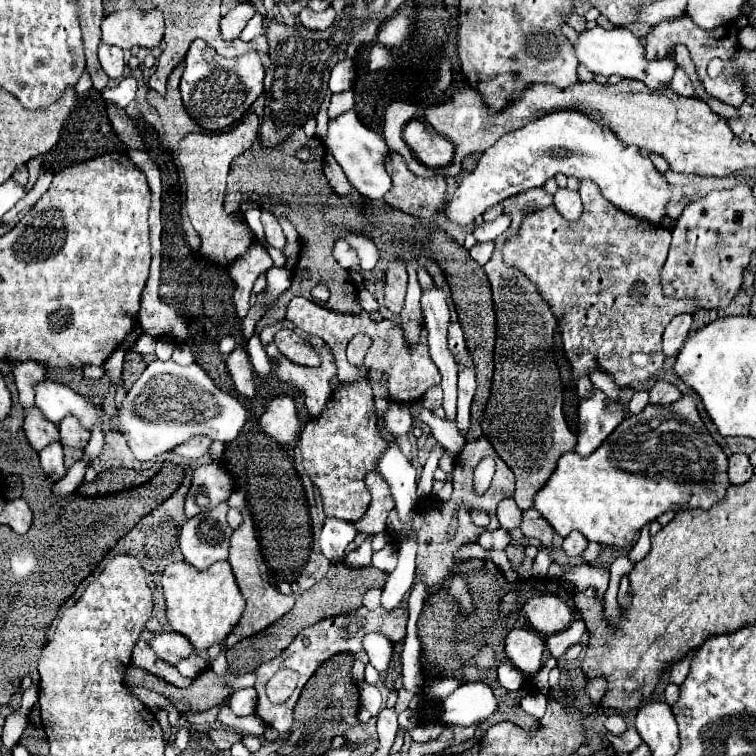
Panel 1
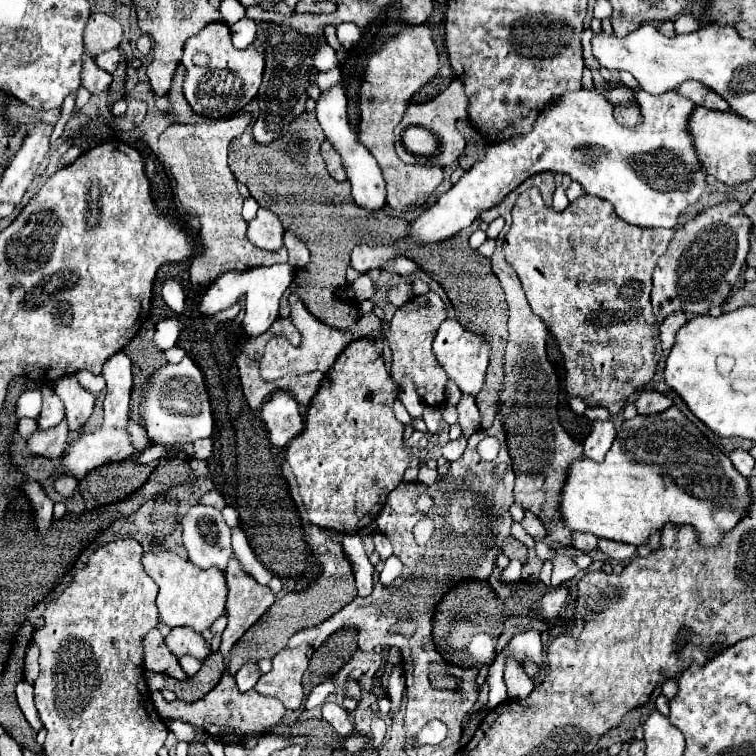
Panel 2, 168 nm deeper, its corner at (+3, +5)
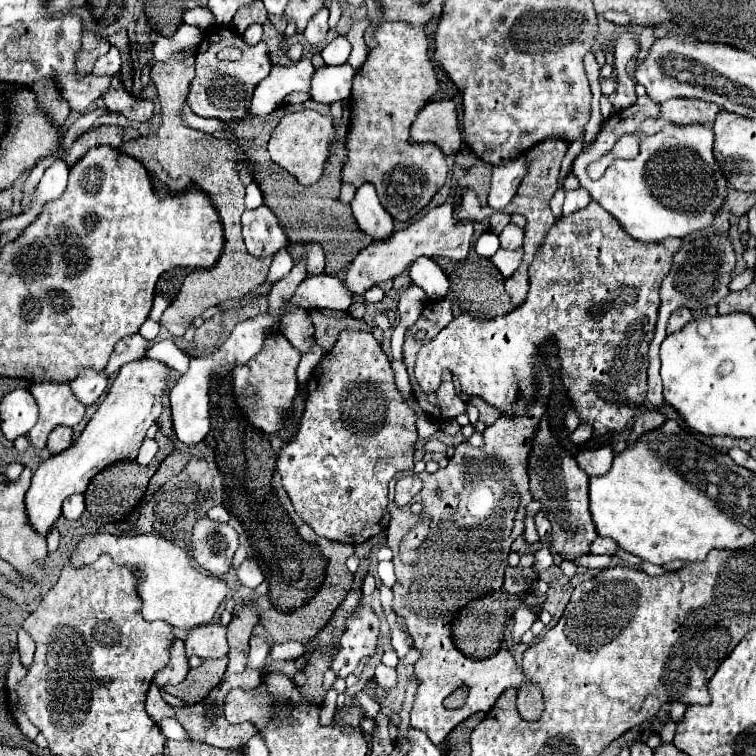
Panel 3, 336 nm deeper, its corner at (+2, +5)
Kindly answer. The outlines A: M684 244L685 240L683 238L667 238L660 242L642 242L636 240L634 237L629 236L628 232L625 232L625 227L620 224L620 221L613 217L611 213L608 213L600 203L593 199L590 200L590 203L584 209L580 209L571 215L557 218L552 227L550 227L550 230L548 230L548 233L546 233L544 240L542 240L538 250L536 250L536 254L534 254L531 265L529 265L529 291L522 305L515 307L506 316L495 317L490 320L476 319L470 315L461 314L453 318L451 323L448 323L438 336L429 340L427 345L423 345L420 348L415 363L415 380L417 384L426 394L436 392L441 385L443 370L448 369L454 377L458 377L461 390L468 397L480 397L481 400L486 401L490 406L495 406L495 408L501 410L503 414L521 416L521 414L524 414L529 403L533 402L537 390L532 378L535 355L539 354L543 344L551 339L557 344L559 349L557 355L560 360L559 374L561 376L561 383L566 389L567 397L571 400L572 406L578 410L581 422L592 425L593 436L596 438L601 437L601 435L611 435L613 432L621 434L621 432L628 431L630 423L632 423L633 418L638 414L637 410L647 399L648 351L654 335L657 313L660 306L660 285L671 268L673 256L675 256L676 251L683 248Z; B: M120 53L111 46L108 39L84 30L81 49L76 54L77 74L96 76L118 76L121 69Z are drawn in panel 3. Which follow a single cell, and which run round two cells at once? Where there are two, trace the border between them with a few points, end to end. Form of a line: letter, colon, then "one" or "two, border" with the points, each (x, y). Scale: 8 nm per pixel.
A: one
B: two, border (110, 45), (107, 51), (93, 63), (91, 73)

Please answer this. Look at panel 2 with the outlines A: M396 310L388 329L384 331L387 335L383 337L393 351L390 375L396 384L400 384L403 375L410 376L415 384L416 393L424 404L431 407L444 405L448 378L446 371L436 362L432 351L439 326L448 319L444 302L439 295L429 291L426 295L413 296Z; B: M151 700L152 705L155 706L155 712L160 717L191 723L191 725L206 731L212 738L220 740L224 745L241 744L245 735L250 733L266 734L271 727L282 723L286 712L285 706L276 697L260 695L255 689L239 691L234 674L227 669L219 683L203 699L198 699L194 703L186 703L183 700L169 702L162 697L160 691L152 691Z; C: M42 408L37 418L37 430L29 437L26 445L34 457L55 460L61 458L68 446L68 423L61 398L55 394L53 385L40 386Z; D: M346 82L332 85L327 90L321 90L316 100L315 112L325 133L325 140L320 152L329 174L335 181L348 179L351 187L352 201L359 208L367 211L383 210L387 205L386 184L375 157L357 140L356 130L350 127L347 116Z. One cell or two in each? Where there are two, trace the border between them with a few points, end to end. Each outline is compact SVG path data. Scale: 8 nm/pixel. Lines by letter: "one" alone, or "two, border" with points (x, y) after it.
A: one
B: one
C: two, border (65, 420), (63, 419), (49, 428), (37, 430)
D: two, border (326, 139), (340, 155), (346, 178)

